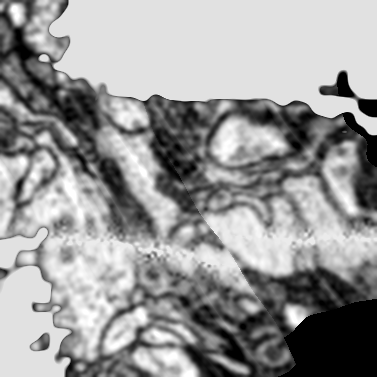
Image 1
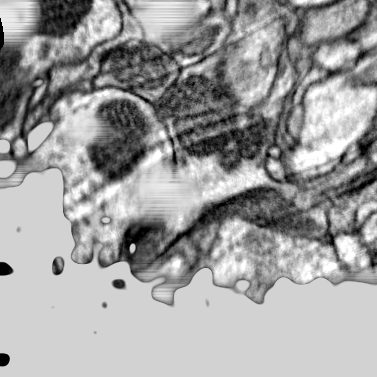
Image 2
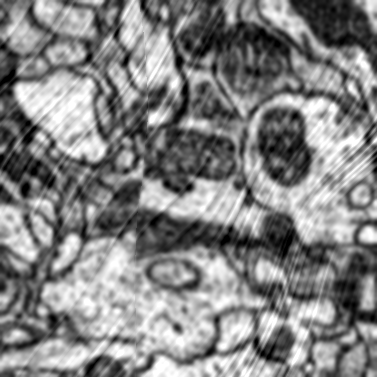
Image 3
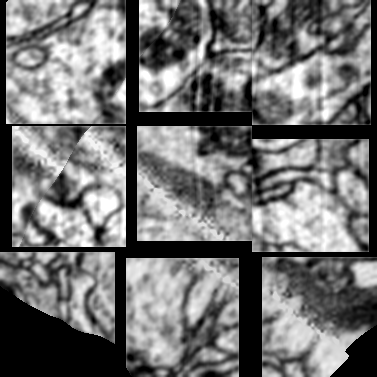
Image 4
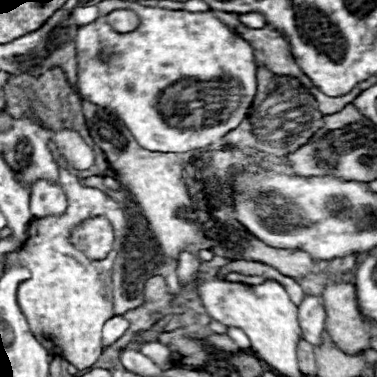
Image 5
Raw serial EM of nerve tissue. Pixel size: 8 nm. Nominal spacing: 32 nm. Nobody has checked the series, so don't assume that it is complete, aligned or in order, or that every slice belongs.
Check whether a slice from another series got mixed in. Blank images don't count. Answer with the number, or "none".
none

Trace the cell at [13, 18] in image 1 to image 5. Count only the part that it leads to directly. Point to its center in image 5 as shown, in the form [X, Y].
[87, 15]

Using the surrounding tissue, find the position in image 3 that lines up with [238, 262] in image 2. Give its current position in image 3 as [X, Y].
[209, 291]

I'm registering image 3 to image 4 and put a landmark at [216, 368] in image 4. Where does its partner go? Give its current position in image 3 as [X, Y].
[9, 275]

